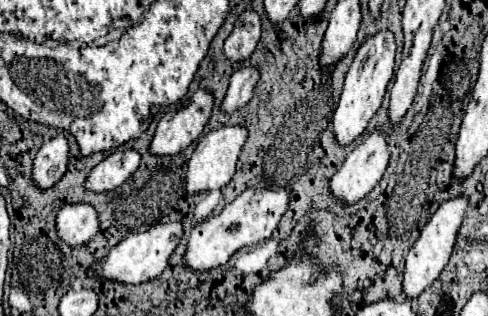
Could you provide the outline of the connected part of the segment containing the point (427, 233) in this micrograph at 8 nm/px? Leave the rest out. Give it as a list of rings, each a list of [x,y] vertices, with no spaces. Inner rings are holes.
[[[464,196],[462,198],[456,198],[456,200],[448,200],[448,202],[444,202],[438,208],[438,212],[422,228],[420,238],[416,240],[416,244],[410,248],[410,252],[406,256],[406,268],[404,268],[404,280],[402,280],[402,294],[408,300],[416,300],[440,276],[440,272],[448,264],[448,258],[450,258],[452,246],[456,242],[456,234],[458,234],[458,228],[462,224],[466,206],[468,206],[468,200]]]

